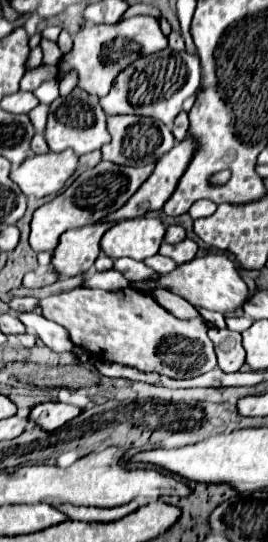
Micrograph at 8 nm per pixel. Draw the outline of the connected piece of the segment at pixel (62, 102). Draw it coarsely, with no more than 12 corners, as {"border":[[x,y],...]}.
{"border":[[73,89],[51,103],[45,139],[77,155],[111,141],[99,99]]}

